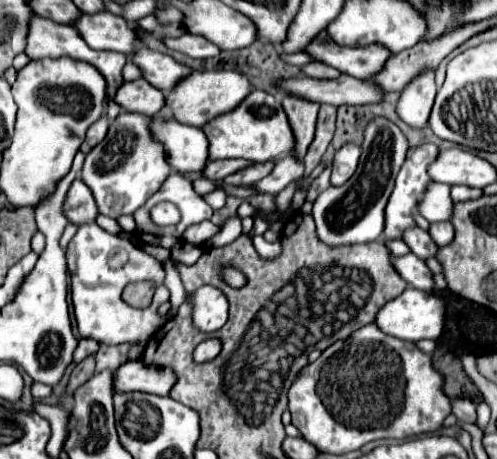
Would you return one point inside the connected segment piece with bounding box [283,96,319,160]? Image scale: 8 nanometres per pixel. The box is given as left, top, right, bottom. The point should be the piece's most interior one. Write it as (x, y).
(302, 116)

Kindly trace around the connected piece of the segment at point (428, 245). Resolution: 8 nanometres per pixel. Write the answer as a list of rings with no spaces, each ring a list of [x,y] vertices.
[[[419,226],[407,228],[407,230],[403,232],[401,240],[403,240],[403,242],[409,246],[409,250],[411,250],[417,258],[421,258],[421,260],[435,256],[437,244],[435,244],[435,242],[431,240],[431,236],[429,236],[425,230],[421,230]]]

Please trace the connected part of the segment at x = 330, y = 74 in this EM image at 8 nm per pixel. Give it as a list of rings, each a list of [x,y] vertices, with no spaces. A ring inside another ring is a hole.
[[[309,62],[309,64],[301,66],[301,72],[303,72],[305,76],[311,76],[311,78],[329,78],[329,80],[341,76],[339,70],[329,68],[329,66],[323,66],[321,62]]]

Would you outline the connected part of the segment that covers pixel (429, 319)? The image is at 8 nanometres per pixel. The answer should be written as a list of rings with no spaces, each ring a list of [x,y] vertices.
[[[407,288],[401,296],[389,300],[385,306],[381,306],[381,310],[377,312],[375,324],[381,332],[395,336],[399,340],[409,340],[409,342],[417,342],[423,338],[437,340],[441,336],[443,324],[445,324],[445,302],[429,292],[423,292],[417,288]]]

